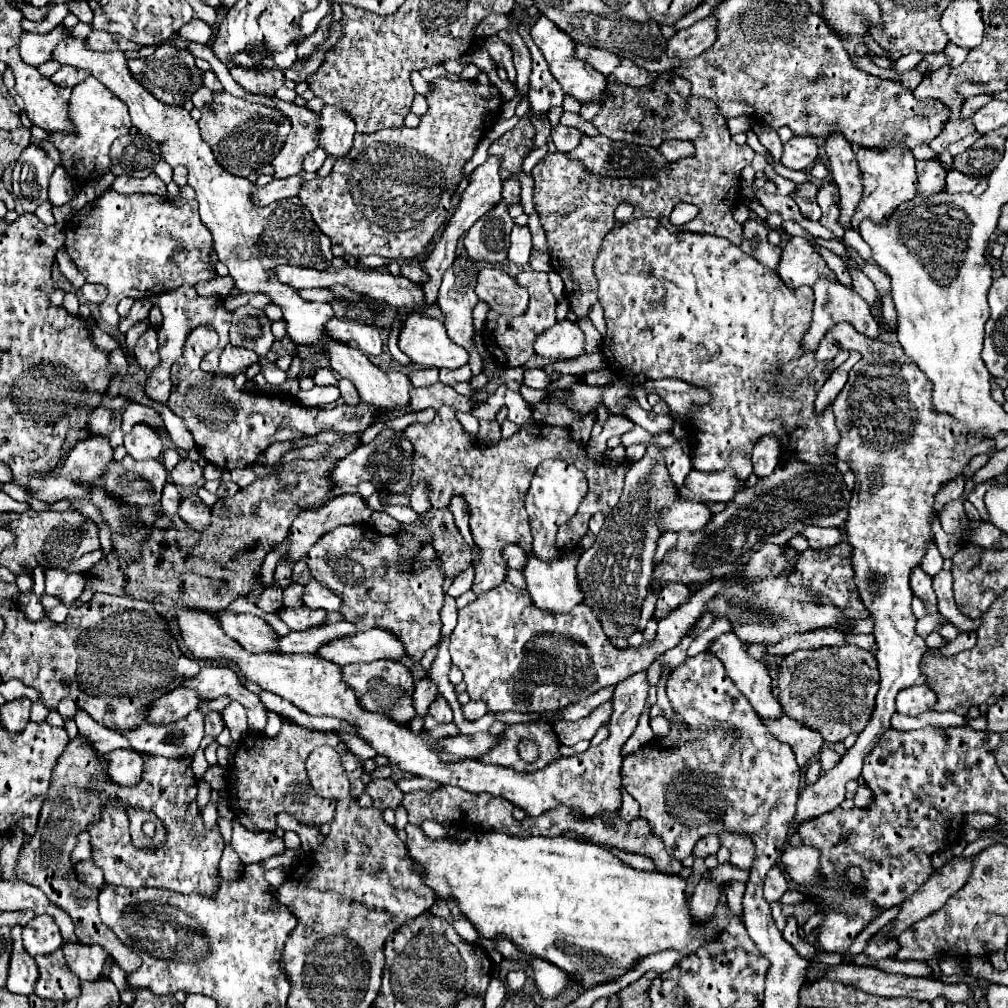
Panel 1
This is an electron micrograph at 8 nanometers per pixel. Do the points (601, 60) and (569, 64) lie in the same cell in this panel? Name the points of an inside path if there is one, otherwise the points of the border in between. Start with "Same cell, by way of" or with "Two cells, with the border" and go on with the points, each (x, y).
Two cells, with the border (577, 45), (577, 57), (583, 59), (583, 61), (586, 61), (606, 76)

